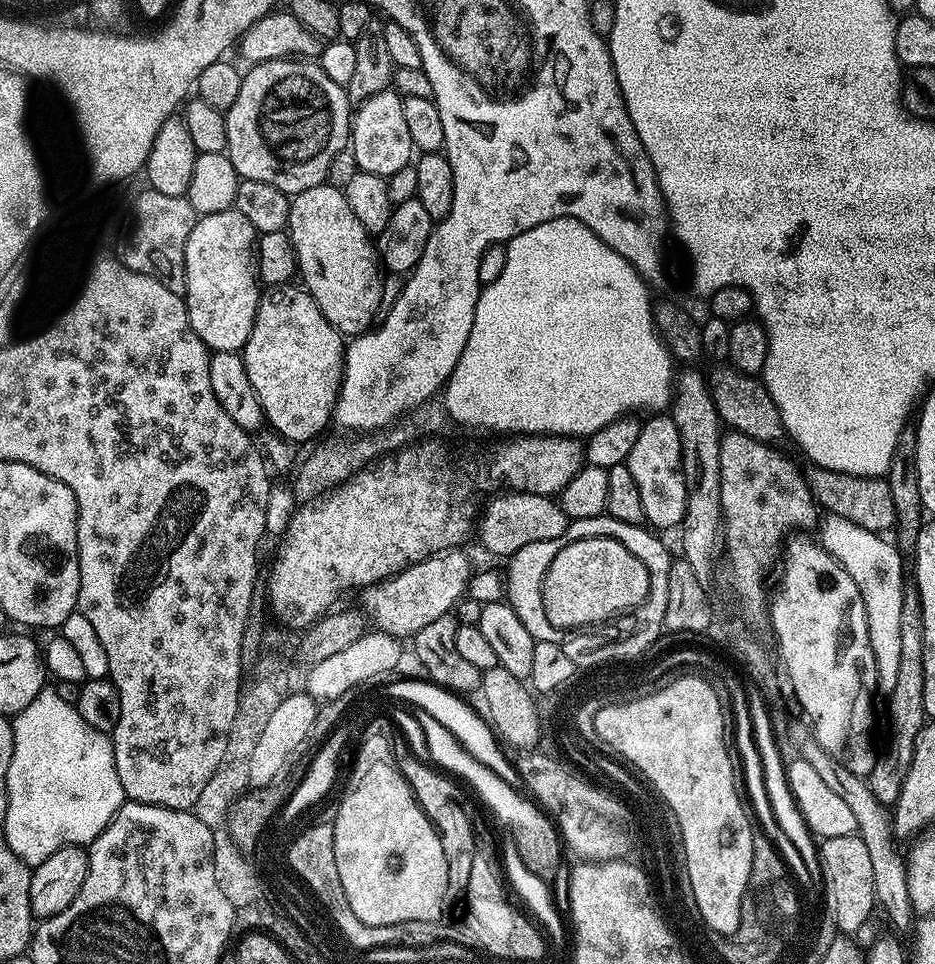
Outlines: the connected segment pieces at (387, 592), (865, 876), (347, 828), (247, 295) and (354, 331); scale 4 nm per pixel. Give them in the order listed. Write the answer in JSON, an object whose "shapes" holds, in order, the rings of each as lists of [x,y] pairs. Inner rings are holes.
{"shapes":[[[[464,550],[437,552],[404,572],[399,572],[397,576],[363,589],[363,605],[371,623],[379,631],[389,632],[394,637],[411,638],[418,630],[422,630],[422,626],[434,622],[434,618],[449,615],[467,593],[468,582],[474,571],[473,565],[468,565],[467,554],[460,551]]],[[[860,835],[842,838],[823,838],[819,841],[820,861],[822,862],[822,899],[831,905],[831,913],[839,924],[843,925],[844,934],[856,934],[860,927],[872,916],[872,908],[877,907],[874,890],[874,869],[870,862],[870,853],[866,842]]],[[[369,750],[355,760],[358,762],[355,780],[346,782],[346,790],[344,797],[340,800],[340,809],[336,812],[336,820],[331,821],[334,830],[334,862],[338,862],[338,878],[342,878],[342,890],[346,890],[346,902],[350,902],[350,910],[354,910],[354,914],[358,914],[360,921],[370,926],[401,924],[414,919],[441,919],[440,911],[444,908],[444,895],[450,892],[450,874],[446,870],[446,854],[442,854],[440,835],[436,833],[432,823],[420,809],[420,803],[414,798],[407,780],[400,780],[396,777],[396,768],[386,766],[386,758],[379,751]]],[[[235,207],[222,210],[218,214],[206,214],[199,217],[196,225],[186,238],[184,251],[184,304],[188,308],[190,326],[198,338],[212,352],[240,352],[250,338],[254,326],[256,307],[262,291],[256,275],[254,263],[254,245],[258,233],[250,221]]],[[[325,182],[310,190],[295,193],[288,205],[286,231],[296,251],[299,279],[304,279],[303,287],[318,310],[322,310],[326,322],[330,322],[330,326],[334,326],[348,338],[369,331],[381,311],[380,299],[384,296],[384,284],[380,281],[382,268],[377,260],[378,252],[374,247],[373,237],[364,229],[362,222],[358,222],[354,210],[350,210],[350,202],[346,202],[343,191],[337,185],[335,188],[332,182]]]]}

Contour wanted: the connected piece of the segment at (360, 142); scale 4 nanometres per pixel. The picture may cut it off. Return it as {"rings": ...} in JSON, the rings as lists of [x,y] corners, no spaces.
{"rings":[[[396,90],[368,96],[355,105],[350,116],[350,153],[359,171],[387,178],[413,163],[414,149],[402,114],[403,105],[404,96]]]}

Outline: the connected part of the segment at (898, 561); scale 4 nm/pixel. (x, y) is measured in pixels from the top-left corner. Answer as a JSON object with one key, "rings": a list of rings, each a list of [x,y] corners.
{"rings":[[[827,514],[819,521],[818,542],[854,578],[854,586],[862,594],[866,610],[866,626],[870,634],[870,650],[874,650],[874,671],[877,674],[876,687],[880,692],[889,694],[897,685],[898,665],[901,662],[901,613],[904,580],[904,560],[901,549],[891,539],[879,532],[862,530],[838,514]]]}

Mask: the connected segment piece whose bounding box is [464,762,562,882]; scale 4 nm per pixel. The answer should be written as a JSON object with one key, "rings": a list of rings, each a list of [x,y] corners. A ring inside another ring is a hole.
{"rings":[[[480,762],[472,772],[468,772],[468,779],[464,782],[469,789],[480,795],[480,800],[501,820],[504,824],[509,824],[510,835],[517,844],[518,854],[522,856],[527,869],[536,874],[538,878],[552,882],[556,876],[556,871],[560,868],[560,848],[562,849],[562,837],[554,823],[553,817],[546,814],[545,809],[533,802],[527,795],[519,796],[521,793],[515,788],[506,786],[498,774],[486,770]]]}

